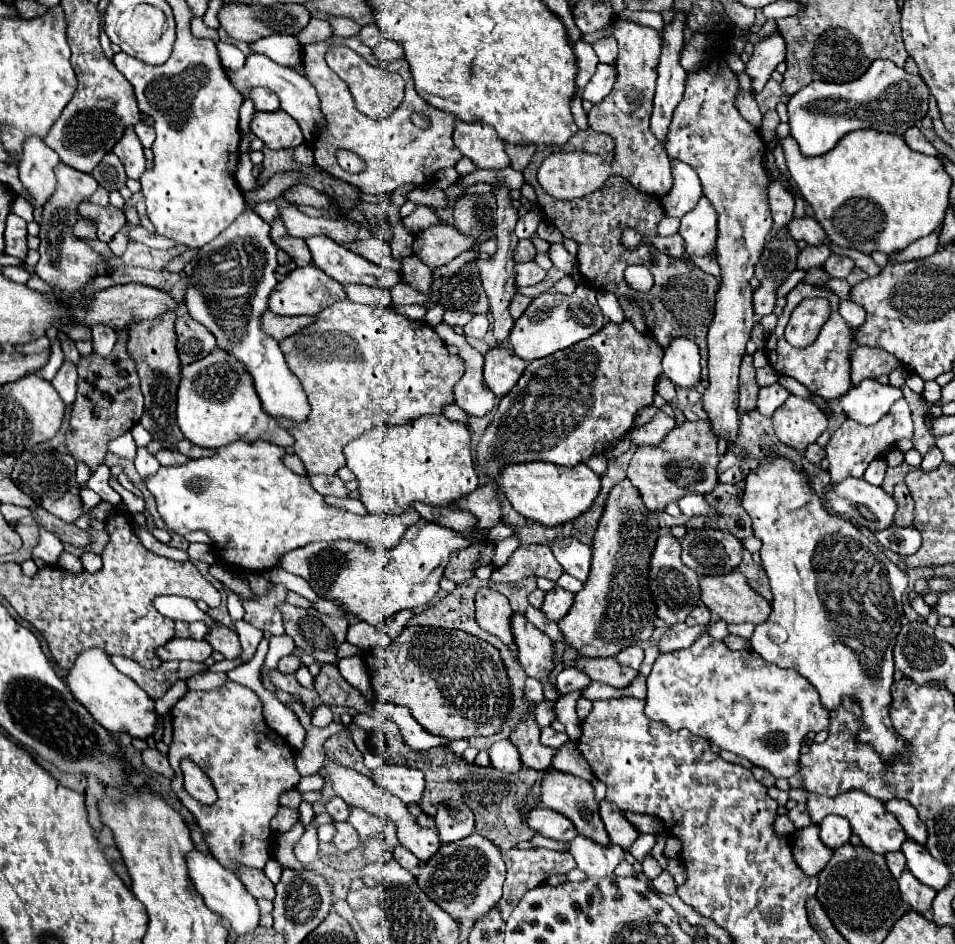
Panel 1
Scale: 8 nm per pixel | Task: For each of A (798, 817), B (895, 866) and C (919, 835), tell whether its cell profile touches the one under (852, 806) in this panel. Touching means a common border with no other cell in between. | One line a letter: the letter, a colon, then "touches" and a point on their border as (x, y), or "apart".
A: touches (807, 814)
B: touches (891, 851)
C: touches (896, 818)

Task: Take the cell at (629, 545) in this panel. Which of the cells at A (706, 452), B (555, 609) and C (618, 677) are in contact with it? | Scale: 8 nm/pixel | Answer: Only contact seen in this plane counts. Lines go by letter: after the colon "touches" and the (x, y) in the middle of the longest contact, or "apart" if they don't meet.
A: touches (639, 495)
B: touches (569, 610)
C: touches (596, 657)

